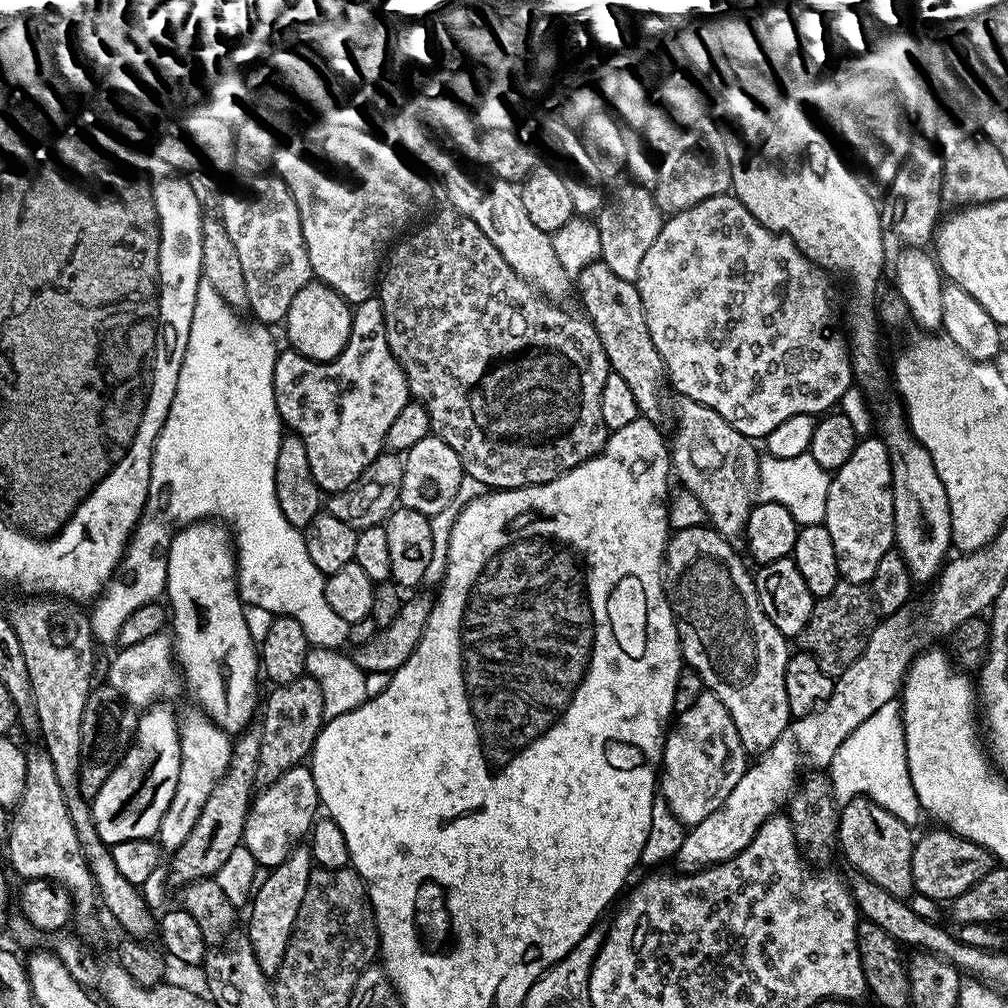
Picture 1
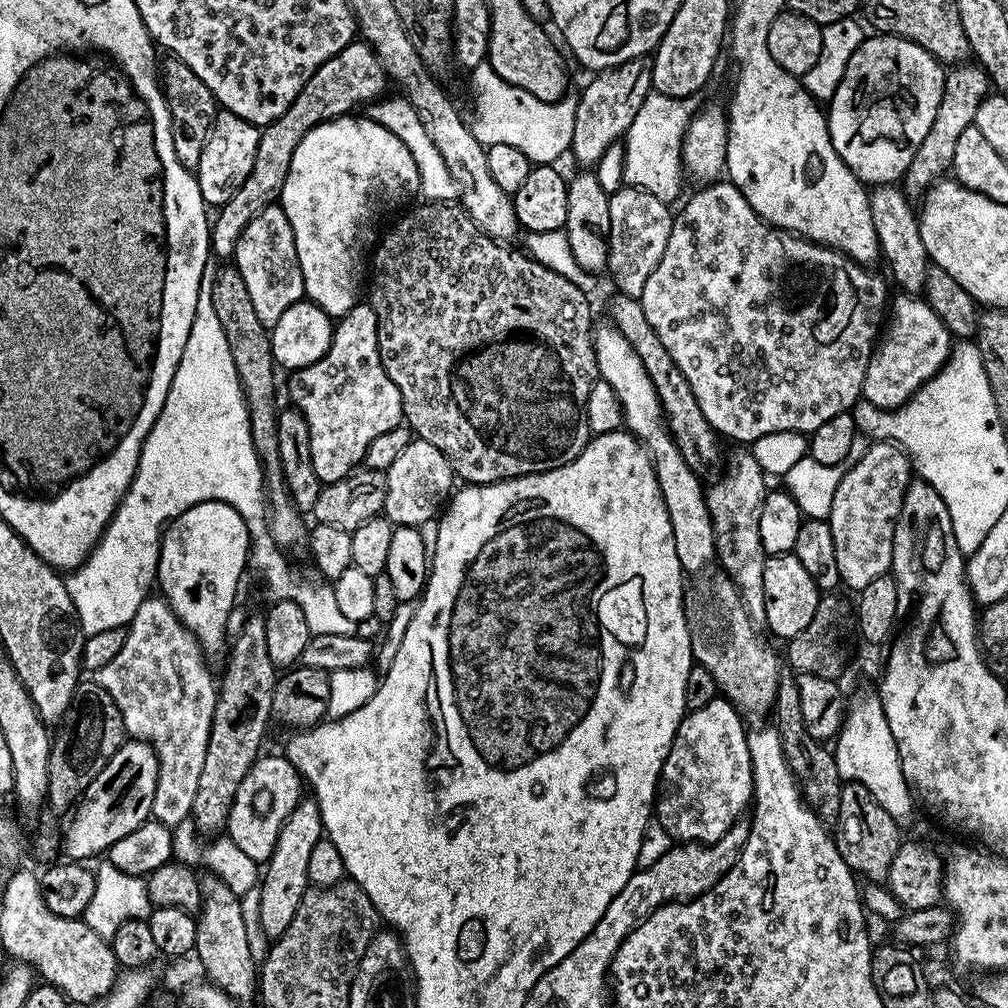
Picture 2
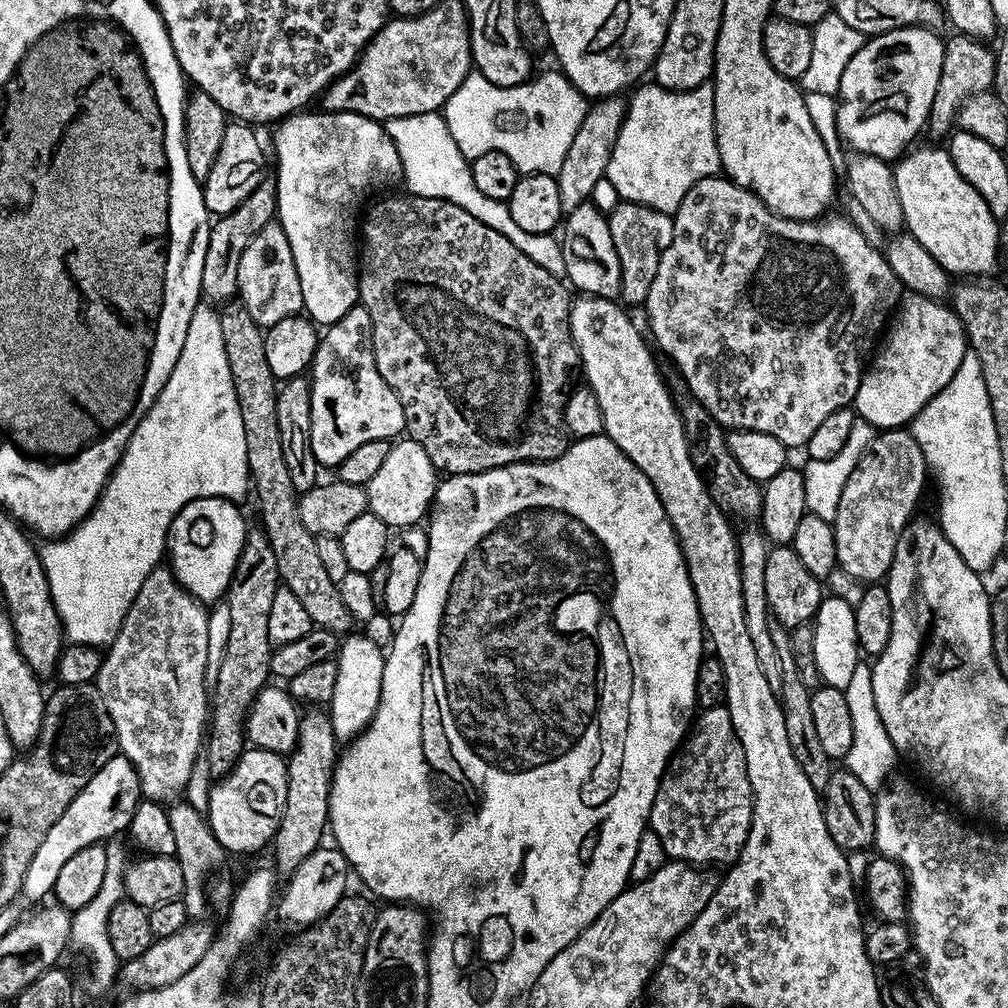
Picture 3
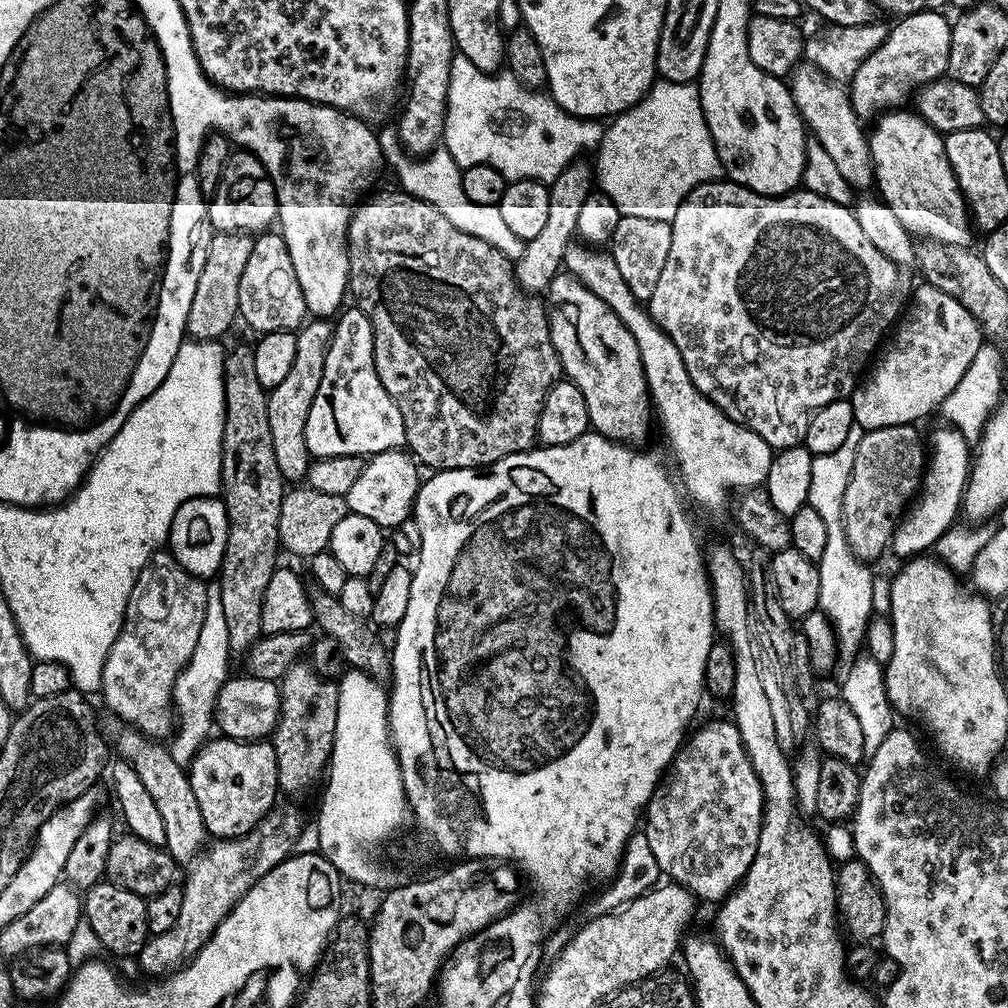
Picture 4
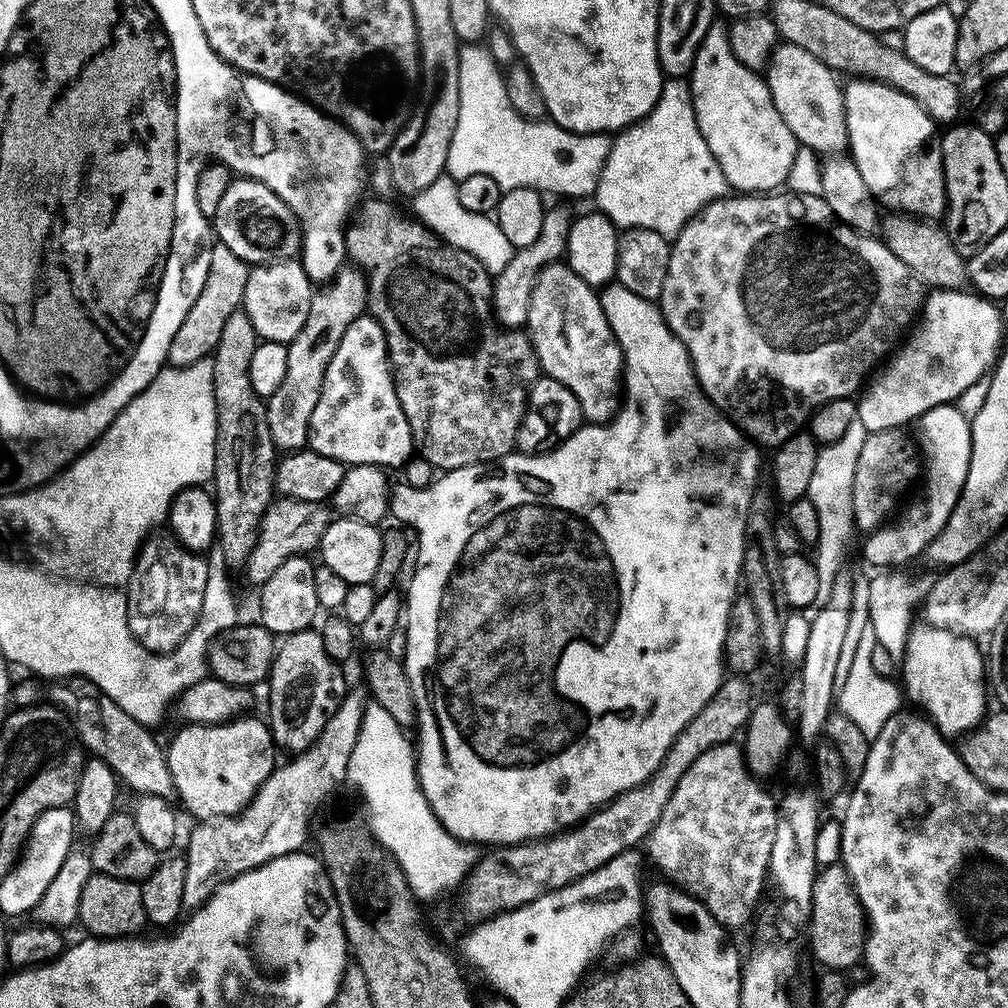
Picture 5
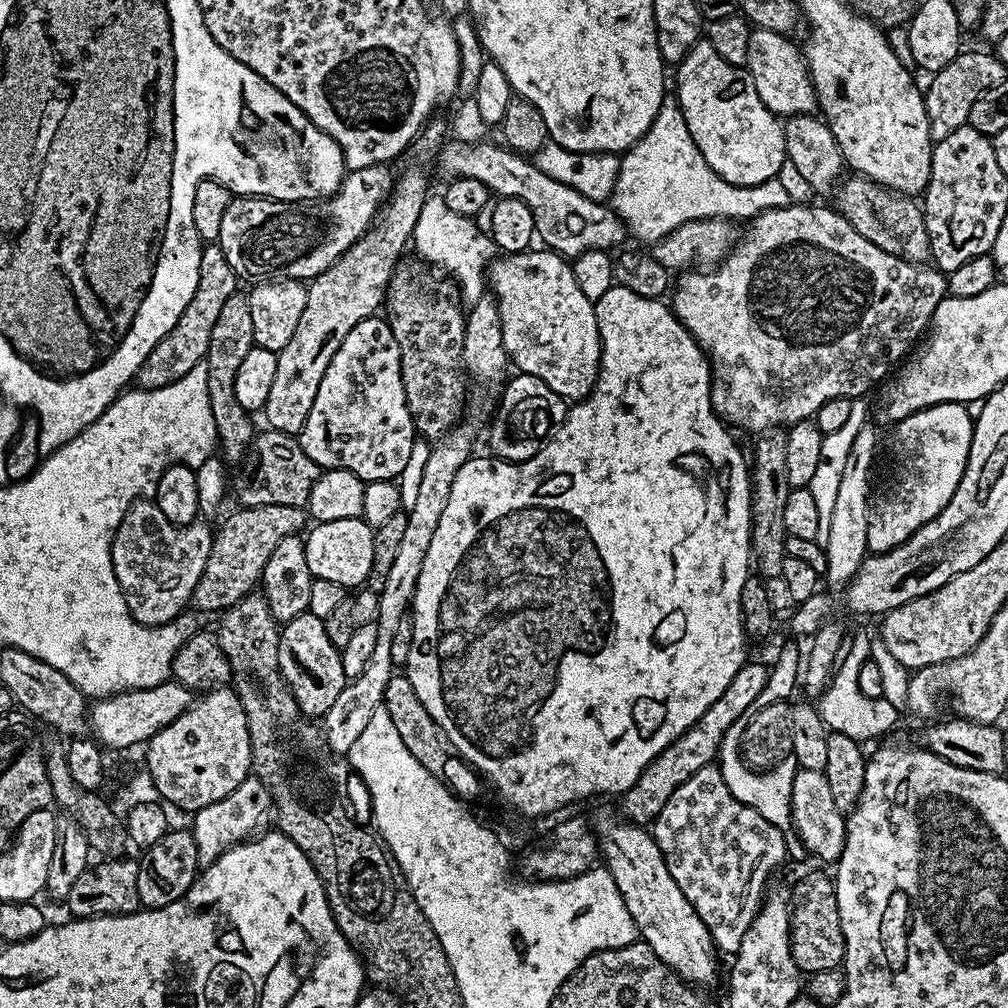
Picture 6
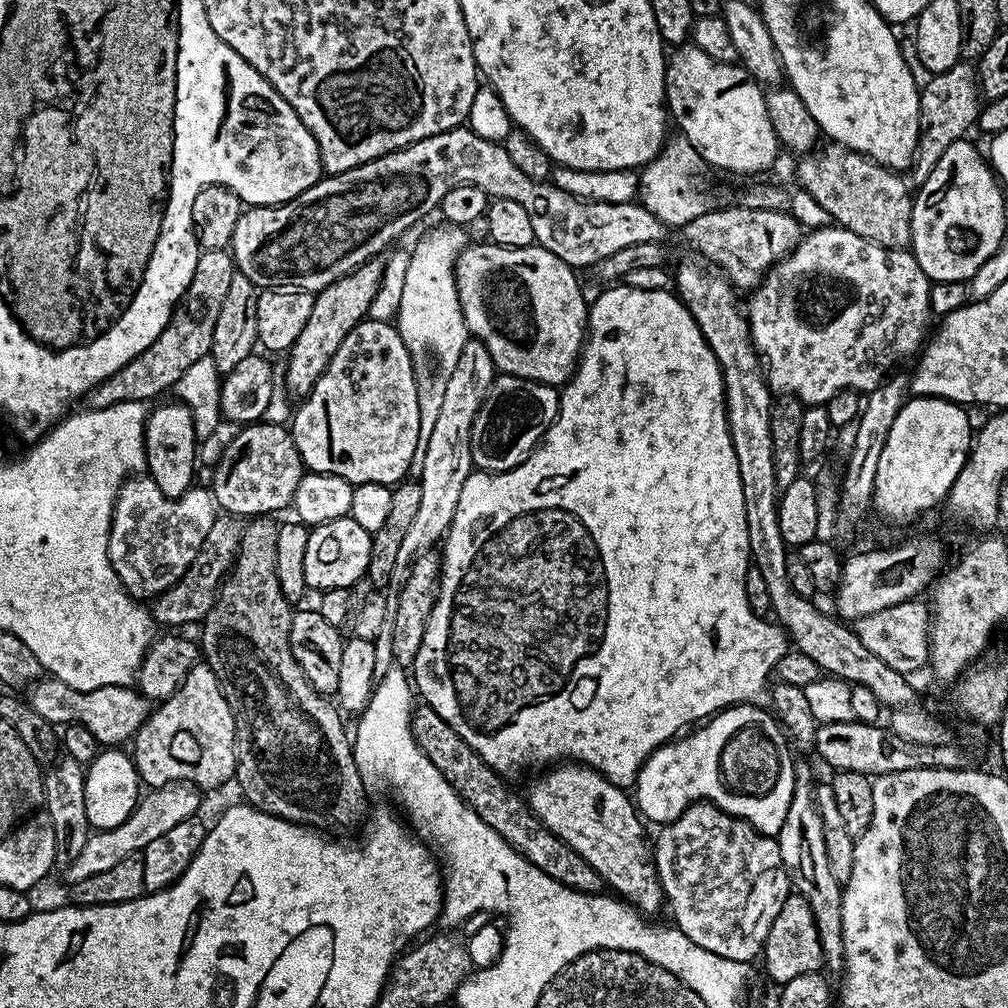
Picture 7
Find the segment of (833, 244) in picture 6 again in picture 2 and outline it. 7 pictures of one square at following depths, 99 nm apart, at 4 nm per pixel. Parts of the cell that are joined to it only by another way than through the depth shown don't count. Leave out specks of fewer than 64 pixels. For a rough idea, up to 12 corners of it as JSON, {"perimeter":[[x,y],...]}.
{"perimeter":[[731,182],[639,301],[725,441],[855,408],[890,304]]}

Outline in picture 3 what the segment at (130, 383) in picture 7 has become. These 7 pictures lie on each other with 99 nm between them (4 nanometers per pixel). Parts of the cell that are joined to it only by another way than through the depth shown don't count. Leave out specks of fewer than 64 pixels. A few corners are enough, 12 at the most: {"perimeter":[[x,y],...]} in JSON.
{"perimeter":[[276,181],[211,221],[202,262],[205,301],[237,295],[250,238],[273,223]]}

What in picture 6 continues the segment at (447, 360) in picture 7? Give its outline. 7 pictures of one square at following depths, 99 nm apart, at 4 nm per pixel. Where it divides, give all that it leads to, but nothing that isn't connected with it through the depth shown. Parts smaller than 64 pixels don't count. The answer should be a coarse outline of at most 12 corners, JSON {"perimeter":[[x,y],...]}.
{"perimeter":[[429,195],[411,238],[429,265],[461,281],[467,307],[485,299],[498,250],[471,217]]}

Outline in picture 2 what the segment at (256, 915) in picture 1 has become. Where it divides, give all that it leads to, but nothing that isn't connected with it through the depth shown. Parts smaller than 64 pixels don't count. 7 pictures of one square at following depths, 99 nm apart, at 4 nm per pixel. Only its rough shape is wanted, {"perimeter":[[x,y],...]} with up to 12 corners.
{"perimeter":[[315,799],[286,818],[259,877],[269,941],[290,926],[324,835]]}

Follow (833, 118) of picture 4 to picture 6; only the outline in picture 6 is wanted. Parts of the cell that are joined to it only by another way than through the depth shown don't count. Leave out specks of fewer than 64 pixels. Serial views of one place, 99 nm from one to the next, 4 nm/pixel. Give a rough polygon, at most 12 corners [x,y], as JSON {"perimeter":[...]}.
{"perimeter":[[756,28],[746,70],[781,118],[817,111],[803,51]]}

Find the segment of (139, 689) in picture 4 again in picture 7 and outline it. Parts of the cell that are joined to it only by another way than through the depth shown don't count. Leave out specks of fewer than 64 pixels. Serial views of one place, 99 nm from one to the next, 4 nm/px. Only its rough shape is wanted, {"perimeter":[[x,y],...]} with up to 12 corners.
{"perimeter":[[125,480],[108,557],[133,598],[155,598],[198,558],[218,505]]}

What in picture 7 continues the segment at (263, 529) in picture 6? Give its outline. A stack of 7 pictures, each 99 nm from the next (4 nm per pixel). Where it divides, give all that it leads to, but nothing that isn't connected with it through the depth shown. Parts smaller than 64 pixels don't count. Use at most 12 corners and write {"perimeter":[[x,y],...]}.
{"perimeter":[[217,515],[186,574],[151,601],[152,619],[199,625],[240,549]]}

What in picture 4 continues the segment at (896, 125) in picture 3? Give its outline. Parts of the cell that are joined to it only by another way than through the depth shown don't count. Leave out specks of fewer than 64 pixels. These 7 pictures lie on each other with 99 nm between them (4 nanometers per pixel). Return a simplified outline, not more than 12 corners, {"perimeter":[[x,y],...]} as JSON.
{"perimeter":[[910,13],[850,81],[860,118],[947,73],[952,25]]}

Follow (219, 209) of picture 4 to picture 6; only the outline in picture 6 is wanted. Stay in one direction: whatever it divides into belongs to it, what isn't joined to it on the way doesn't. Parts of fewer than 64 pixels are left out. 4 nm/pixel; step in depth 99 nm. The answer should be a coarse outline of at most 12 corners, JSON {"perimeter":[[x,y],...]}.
{"perimeter":[[349,171],[320,220],[263,196],[226,206],[241,277],[311,282],[362,238],[394,183]]}

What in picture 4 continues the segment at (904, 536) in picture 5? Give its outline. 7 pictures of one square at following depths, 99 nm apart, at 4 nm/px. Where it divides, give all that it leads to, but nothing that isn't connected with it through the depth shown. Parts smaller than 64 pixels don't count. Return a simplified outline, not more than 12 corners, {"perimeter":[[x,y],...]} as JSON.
{"perimeter":[[958,429],[930,436],[920,491],[890,552],[935,549],[961,515],[970,444]]}

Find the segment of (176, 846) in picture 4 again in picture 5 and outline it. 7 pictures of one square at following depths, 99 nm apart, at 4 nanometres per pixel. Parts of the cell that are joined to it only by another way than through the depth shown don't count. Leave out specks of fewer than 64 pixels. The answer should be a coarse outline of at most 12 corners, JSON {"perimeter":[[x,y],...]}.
{"perimeter":[[87,682],[55,703],[74,735],[133,793],[176,796],[168,758],[118,702]]}

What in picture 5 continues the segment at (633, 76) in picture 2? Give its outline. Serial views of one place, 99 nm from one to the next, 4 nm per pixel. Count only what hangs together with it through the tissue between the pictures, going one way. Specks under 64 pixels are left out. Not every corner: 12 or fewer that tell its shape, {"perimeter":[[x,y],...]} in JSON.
{"perimeter":[[549,207],[530,246],[494,276],[492,310],[505,329],[527,321],[536,276],[565,255],[573,213]]}

